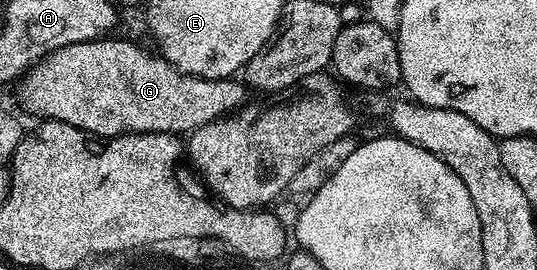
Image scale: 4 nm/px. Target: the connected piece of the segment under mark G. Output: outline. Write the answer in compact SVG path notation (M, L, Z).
M117 36L64 46L36 62L21 92L26 108L38 119L66 122L98 140L108 140L120 134L188 136L244 104L246 87L240 81L187 75L160 53L113 37Z

